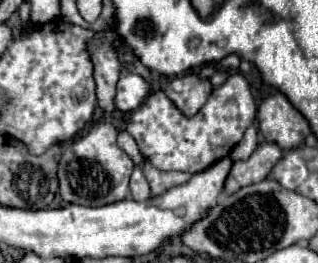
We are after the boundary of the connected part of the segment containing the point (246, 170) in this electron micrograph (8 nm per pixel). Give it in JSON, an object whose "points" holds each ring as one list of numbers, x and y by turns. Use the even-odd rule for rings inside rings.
{"points":[[267,141,259,143,257,151,247,161,233,163,233,169,225,181,225,191,235,193,245,185,263,181,281,157,283,157,283,151,275,143,267,143]]}

